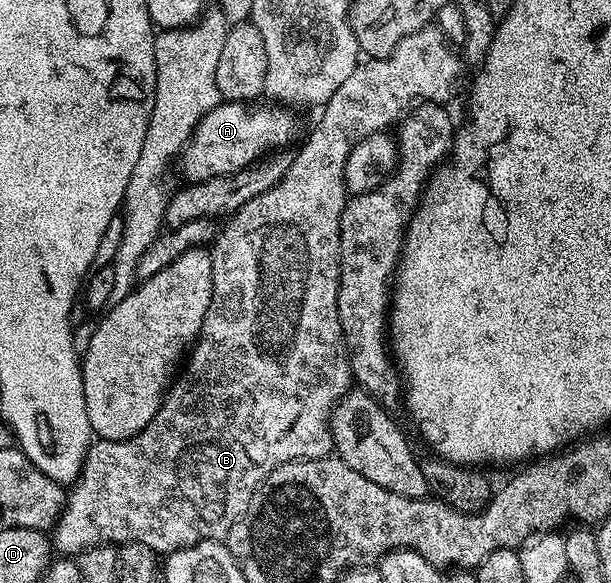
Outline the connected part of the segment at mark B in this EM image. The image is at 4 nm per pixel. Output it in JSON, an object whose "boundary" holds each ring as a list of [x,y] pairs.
{"boundary":[[[426,26],[407,34],[407,38],[400,40],[393,53],[387,58],[382,60],[369,58],[358,63],[351,78],[344,79],[339,90],[335,90],[335,94],[331,94],[331,98],[320,109],[321,121],[310,130],[305,145],[297,152],[297,157],[290,164],[288,162],[281,180],[228,217],[224,223],[226,225],[216,233],[211,244],[209,252],[212,258],[213,274],[211,306],[203,318],[201,332],[188,353],[187,363],[184,365],[185,373],[183,373],[183,368],[180,375],[172,381],[171,387],[165,393],[165,399],[161,402],[161,409],[155,414],[155,418],[151,418],[151,422],[147,422],[147,426],[139,434],[126,440],[97,438],[90,443],[85,455],[85,464],[68,489],[65,509],[62,510],[51,532],[51,543],[62,557],[76,558],[82,552],[100,544],[120,546],[139,542],[143,546],[151,546],[151,550],[155,553],[168,554],[204,540],[224,541],[229,535],[231,526],[247,510],[251,498],[256,494],[262,482],[280,464],[290,464],[293,460],[323,460],[333,452],[333,435],[329,429],[329,416],[333,413],[337,401],[351,388],[349,353],[345,351],[345,335],[339,322],[339,306],[337,305],[339,266],[341,265],[339,230],[347,199],[345,191],[347,154],[351,154],[353,147],[363,138],[376,132],[384,132],[396,125],[401,117],[418,102],[448,105],[448,100],[456,94],[457,83],[461,80],[461,64],[463,65],[463,60],[458,49],[446,40],[437,26]]]}

